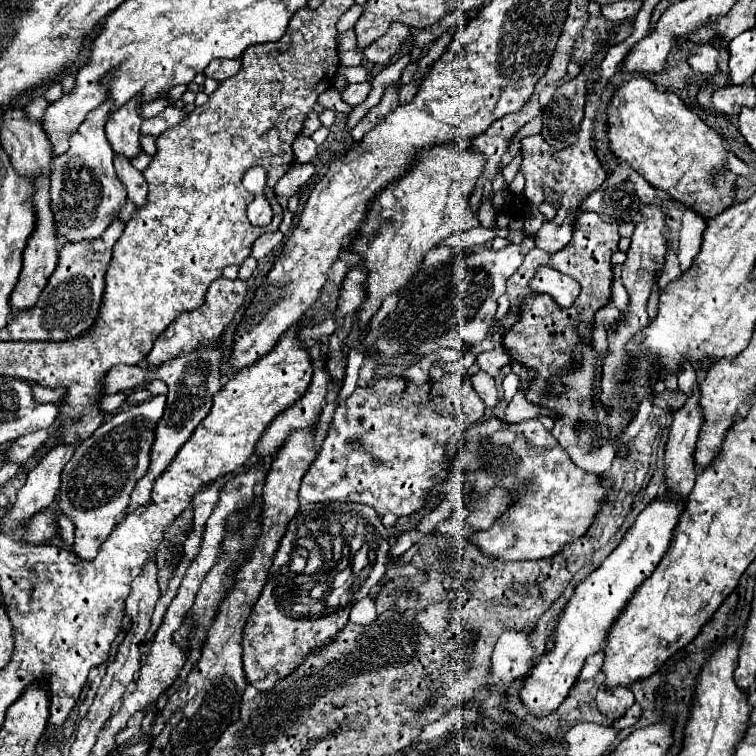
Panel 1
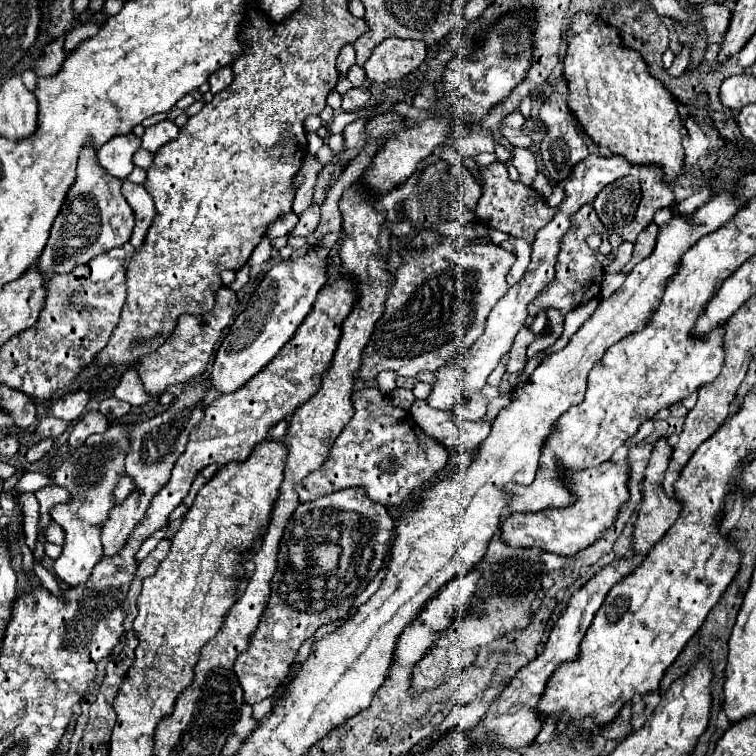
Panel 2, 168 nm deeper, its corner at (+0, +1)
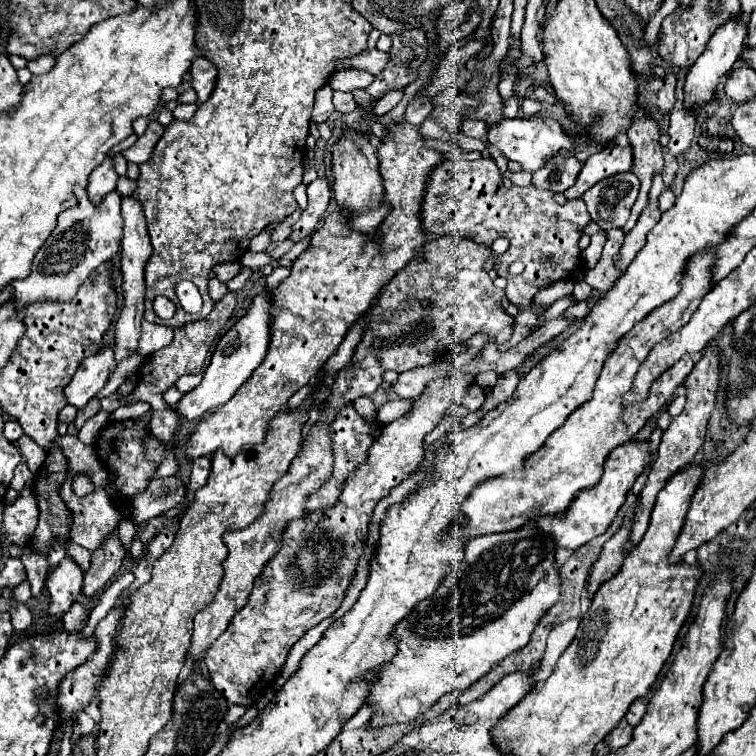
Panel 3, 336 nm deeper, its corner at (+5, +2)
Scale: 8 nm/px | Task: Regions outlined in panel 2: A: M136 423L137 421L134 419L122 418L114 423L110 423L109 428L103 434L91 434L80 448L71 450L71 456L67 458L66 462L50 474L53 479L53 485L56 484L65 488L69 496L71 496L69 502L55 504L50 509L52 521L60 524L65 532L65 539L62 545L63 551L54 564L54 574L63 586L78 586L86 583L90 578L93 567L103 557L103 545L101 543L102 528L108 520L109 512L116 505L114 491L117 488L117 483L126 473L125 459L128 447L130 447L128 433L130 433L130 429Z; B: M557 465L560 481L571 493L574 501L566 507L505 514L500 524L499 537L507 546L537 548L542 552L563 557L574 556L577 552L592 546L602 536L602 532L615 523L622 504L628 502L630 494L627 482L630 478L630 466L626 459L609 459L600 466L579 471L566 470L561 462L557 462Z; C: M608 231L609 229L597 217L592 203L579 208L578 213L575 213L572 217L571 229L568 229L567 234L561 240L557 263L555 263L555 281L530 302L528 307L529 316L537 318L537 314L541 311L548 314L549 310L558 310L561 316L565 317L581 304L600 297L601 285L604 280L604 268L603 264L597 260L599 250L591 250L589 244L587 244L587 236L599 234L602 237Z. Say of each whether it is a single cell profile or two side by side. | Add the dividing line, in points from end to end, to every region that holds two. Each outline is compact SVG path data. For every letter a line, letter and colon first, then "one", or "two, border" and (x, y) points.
A: one
B: one
C: one

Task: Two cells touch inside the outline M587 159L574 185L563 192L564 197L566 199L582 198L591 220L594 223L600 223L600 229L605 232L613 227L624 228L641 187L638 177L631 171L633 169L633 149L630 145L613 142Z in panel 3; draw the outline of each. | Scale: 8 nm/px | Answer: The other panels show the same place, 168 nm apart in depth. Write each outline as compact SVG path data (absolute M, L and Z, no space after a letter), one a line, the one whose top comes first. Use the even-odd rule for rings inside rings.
M613 142L587 159L574 185L563 192L566 199L581 198L590 187L598 184L598 181L605 177L633 169L633 149L630 145Z
M625 171L598 181L581 198L591 220L600 223L600 229L606 232L613 227L624 228L640 187L640 181L634 172Z

